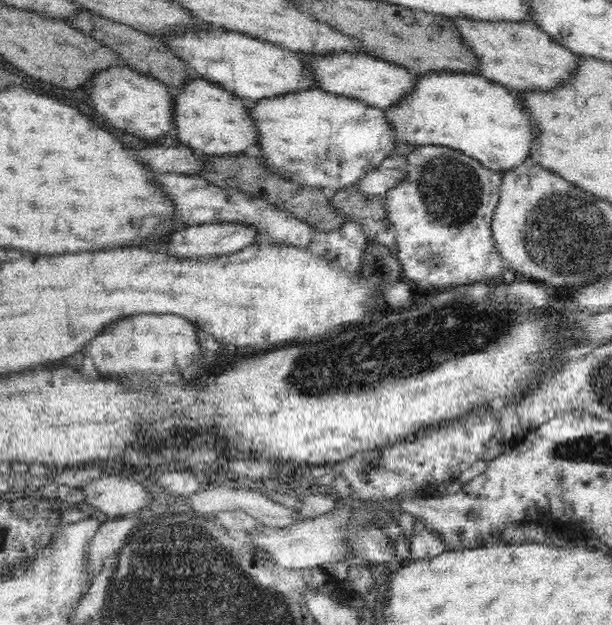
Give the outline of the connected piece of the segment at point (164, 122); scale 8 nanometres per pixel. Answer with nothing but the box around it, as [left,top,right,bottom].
[86,66,175,140]

